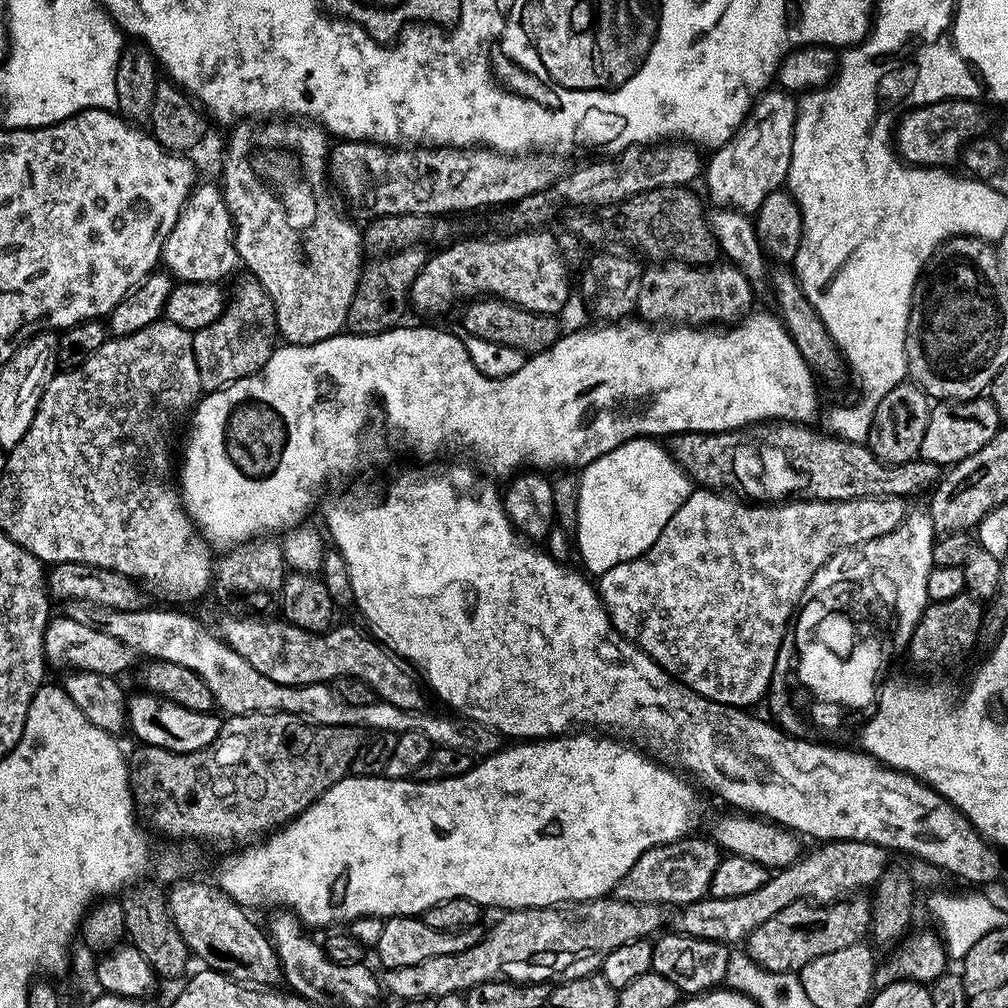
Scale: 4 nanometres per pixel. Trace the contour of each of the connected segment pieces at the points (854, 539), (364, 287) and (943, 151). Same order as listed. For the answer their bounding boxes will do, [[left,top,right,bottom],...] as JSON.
[[598,486,906,689],[345,241,430,335],[894,98,988,166]]

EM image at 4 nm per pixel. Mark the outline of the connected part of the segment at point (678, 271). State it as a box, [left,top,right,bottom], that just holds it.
[636,258,753,324]

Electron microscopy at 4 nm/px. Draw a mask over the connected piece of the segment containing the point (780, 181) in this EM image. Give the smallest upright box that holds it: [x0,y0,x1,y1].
[706,90,798,214]

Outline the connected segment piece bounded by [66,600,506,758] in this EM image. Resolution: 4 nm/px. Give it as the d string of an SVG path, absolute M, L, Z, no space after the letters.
M70 600L66 604L66 615L74 618L74 622L82 622L82 626L97 628L110 634L110 638L126 642L126 646L130 646L135 653L142 652L146 658L174 662L178 666L186 666L186 670L194 670L194 674L210 686L216 708L224 714L244 716L247 712L289 712L311 723L326 726L351 724L378 732L421 732L432 740L435 747L460 748L473 758L492 756L506 744L505 737L500 733L468 716L431 716L428 710L407 712L382 699L377 699L375 704L350 706L327 683L299 684L295 688L270 682L266 674L258 674L258 670L254 670L254 666L250 666L250 662L246 662L246 658L242 658L242 654L233 650L213 629L212 633L202 621L184 612L151 606L142 607L136 612L120 612L117 608L102 608L89 600Z

